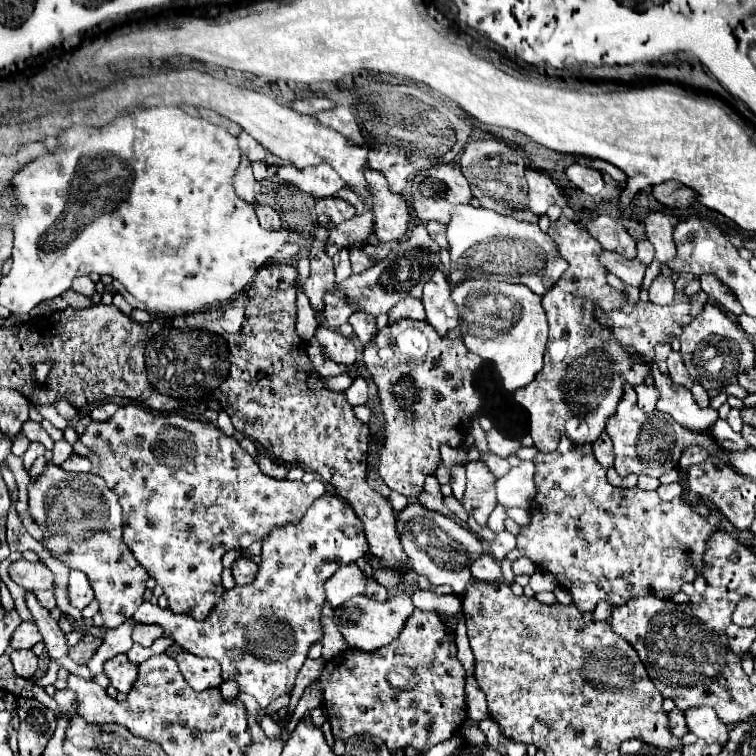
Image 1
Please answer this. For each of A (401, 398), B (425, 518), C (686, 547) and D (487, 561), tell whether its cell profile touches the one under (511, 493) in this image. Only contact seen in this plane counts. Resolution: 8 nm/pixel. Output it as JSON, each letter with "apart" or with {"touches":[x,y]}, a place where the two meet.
{"A":"apart","B":"apart","C":{"touches":[535,483]},"D":"apart"}

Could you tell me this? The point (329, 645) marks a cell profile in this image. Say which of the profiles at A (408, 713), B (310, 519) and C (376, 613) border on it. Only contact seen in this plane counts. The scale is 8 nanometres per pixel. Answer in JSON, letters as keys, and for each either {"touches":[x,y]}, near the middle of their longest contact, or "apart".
{"A":{"touches":[337,654]},"B":{"touches":[319,621]},"C":{"touches":[337,628]}}

